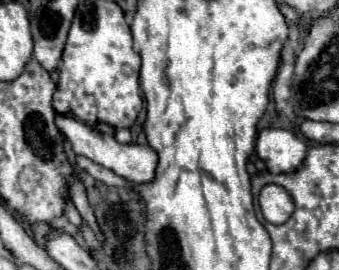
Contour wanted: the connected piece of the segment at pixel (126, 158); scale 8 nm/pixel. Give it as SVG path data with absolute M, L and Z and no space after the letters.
M58 114L56 116L56 126L58 130L70 140L74 152L78 156L86 156L90 158L92 162L104 166L104 168L110 168L114 170L118 176L130 180L130 182L136 182L136 184L142 184L142 182L150 182L154 178L154 170L156 170L156 164L158 164L158 156L156 152L150 148L150 146L138 146L138 144L120 144L114 136L108 136L108 134L102 134L94 128L90 128L88 124L80 122L78 118L74 116L66 116L66 114Z

